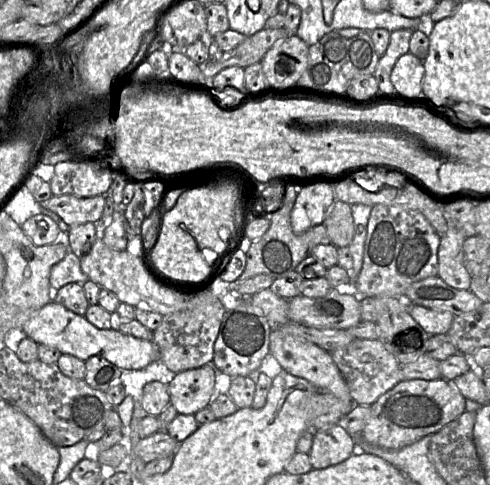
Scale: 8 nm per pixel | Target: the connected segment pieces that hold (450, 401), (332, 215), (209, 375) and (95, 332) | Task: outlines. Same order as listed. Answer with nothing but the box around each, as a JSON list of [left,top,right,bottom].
[[360,378,466,449],[324,200,355,248],[168,364,217,414],[22,302,159,370]]

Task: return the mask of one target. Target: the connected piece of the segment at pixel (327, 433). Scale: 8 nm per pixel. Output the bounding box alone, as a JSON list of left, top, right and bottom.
[308,424,355,469]

